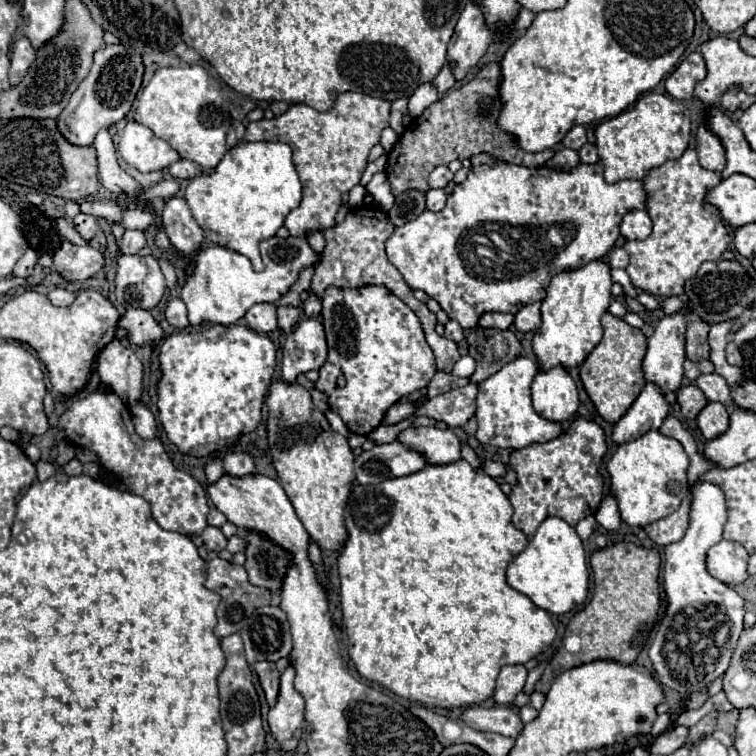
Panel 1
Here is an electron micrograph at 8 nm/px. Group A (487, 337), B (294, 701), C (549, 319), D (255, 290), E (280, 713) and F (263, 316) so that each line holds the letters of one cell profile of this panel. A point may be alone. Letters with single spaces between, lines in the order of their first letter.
A
B E
C
D
F

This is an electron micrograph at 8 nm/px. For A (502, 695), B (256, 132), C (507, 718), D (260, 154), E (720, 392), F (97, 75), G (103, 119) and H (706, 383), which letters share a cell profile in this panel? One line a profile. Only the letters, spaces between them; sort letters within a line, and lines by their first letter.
A
B
C
D
E H
F G

